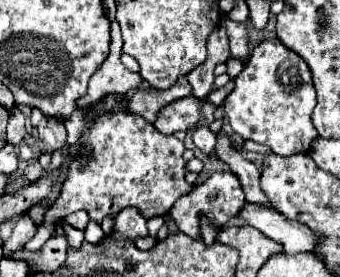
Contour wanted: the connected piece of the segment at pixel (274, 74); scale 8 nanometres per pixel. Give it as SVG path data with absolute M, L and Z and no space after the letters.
M267 39L253 49L245 69L237 75L235 89L225 99L225 115L231 129L243 139L263 143L275 153L289 157L309 153L311 141L319 137L311 121L315 105L317 99L307 63L279 39Z

